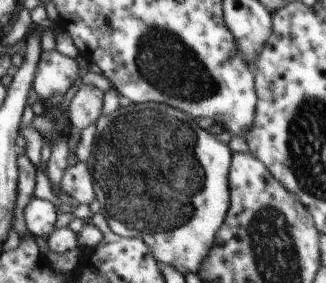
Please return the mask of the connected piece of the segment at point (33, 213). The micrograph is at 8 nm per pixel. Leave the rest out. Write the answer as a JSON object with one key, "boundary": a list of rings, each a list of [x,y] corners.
{"boundary":[[[30,199],[23,211],[27,230],[34,237],[43,238],[46,234],[50,236],[56,230],[57,209],[48,199]]]}

